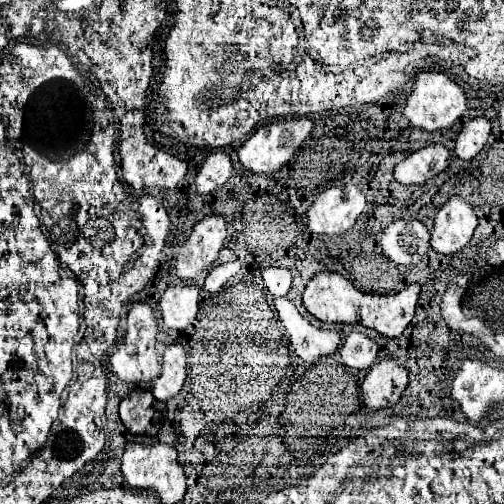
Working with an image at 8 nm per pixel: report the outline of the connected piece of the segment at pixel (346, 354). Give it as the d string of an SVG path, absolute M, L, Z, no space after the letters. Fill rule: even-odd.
M352 332L342 346L342 364L354 370L370 370L378 360L378 346L360 332Z

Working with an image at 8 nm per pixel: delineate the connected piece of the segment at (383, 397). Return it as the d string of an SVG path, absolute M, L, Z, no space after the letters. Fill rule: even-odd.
M392 358L376 364L362 382L364 404L370 410L394 406L408 386L408 372Z

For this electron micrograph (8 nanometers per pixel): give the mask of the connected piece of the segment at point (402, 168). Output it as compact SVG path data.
M436 144L436 146L426 146L422 150L412 152L406 160L396 164L394 168L394 178L400 184L422 184L436 174L444 172L446 166L450 164L450 152Z

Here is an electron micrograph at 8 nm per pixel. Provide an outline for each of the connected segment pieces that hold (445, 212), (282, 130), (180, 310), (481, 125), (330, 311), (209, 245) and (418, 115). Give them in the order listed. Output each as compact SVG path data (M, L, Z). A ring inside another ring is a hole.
M454 196L448 204L440 208L440 212L434 218L430 246L438 254L454 254L470 242L476 226L478 216L474 214L472 206L464 202L460 196Z
M298 118L298 120L280 120L280 122L272 122L266 126L260 126L240 148L238 148L238 160L240 164L256 174L272 174L278 172L282 166L286 166L292 156L296 154L296 150L302 146L302 142L310 136L312 132L312 120L308 118ZM298 136L302 138L302 142L298 142Z
M198 286L168 288L158 304L164 324L168 328L184 330L196 320L196 314L200 310L200 288Z
M474 118L468 124L464 124L464 128L460 130L456 144L454 144L454 154L460 160L472 160L486 144L488 136L490 136L492 124L486 118Z
M320 272L308 282L302 294L302 304L312 316L316 316L322 322L344 322L344 324L358 322L362 326L376 330L386 338L398 338L414 318L418 294L420 294L420 284L410 284L398 294L374 296L360 292L350 280L342 278L336 272Z
M220 214L202 218L178 252L176 274L186 280L186 276L202 274L202 270L208 270L224 248L226 234L226 222Z
M422 72L422 74L416 78L416 84L414 84L414 90L412 90L412 92L414 92L414 94L410 94L408 100L406 100L404 116L410 120L412 126L422 128L422 130L426 130L426 132L450 128L450 126L462 116L462 112L466 110L464 90L462 90L456 82L452 82L448 76L444 76L444 74Z

